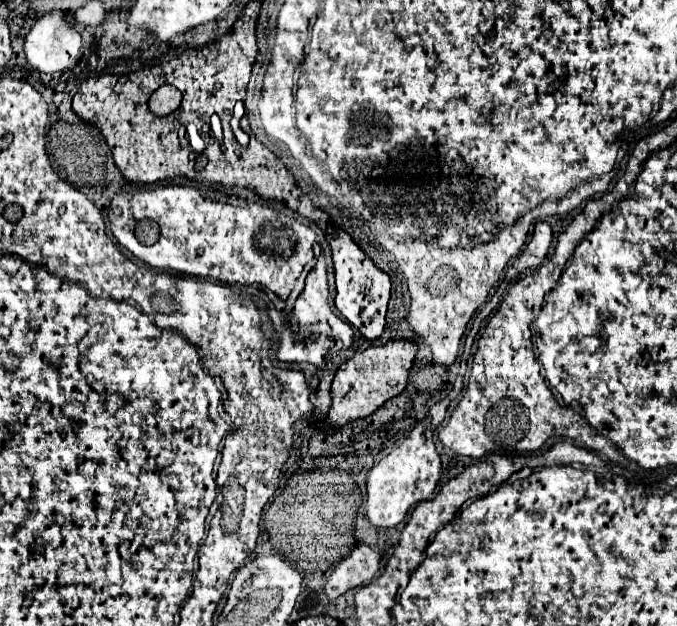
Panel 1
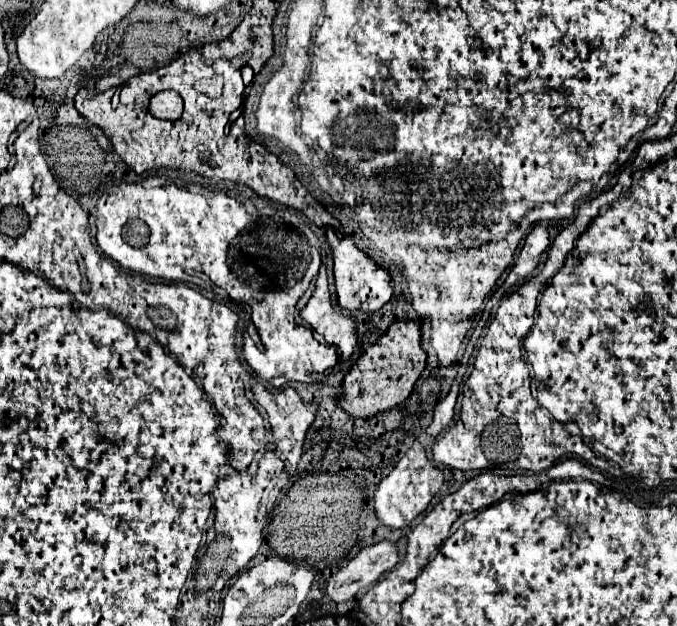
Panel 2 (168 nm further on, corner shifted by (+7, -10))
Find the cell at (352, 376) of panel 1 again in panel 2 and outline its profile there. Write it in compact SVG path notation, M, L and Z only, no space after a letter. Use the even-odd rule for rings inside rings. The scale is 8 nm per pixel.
M397 321L373 347L369 347L357 359L357 363L343 377L343 393L337 397L337 403L343 407L343 411L361 419L387 411L409 397L425 367L425 359L427 355L419 343L419 321Z

